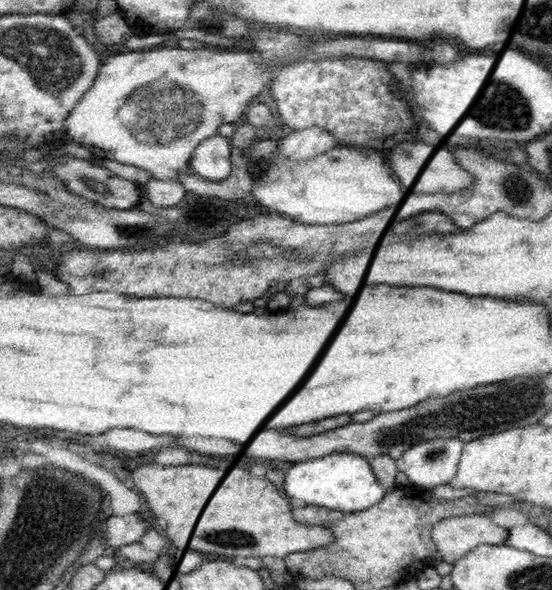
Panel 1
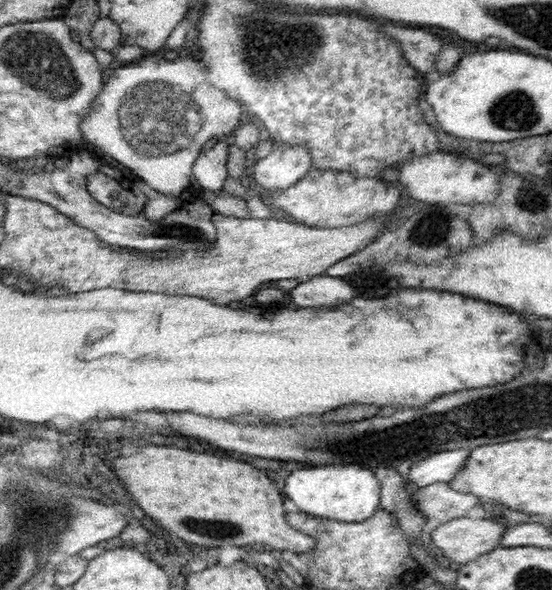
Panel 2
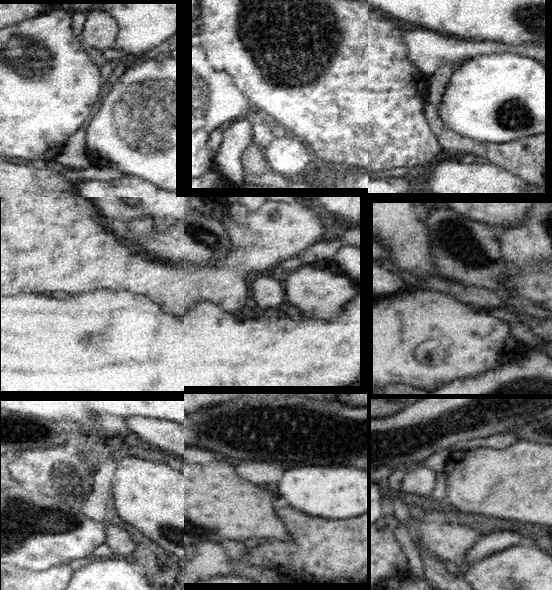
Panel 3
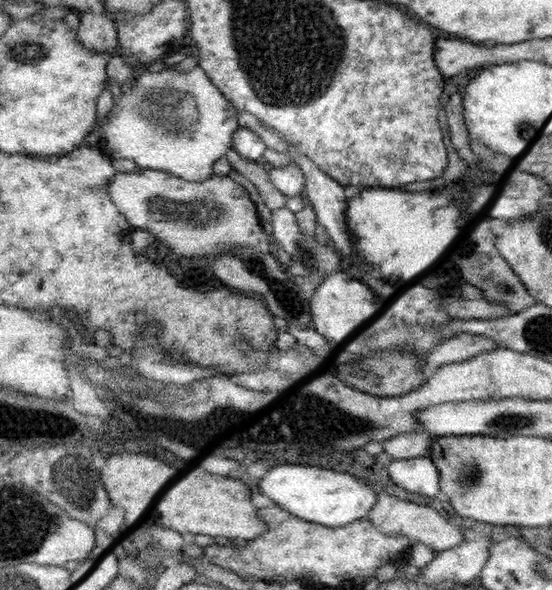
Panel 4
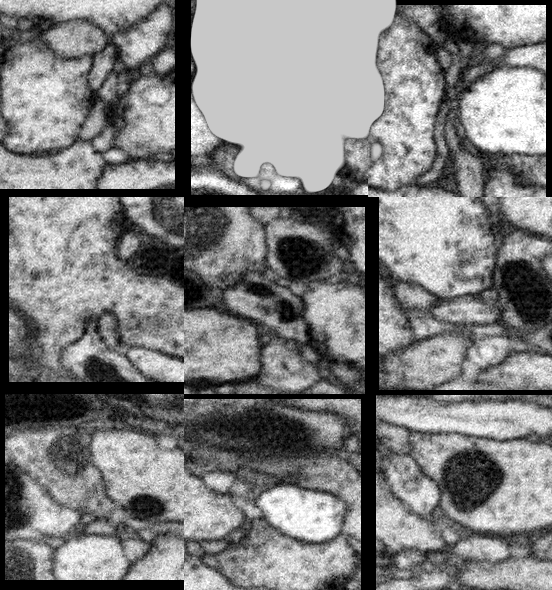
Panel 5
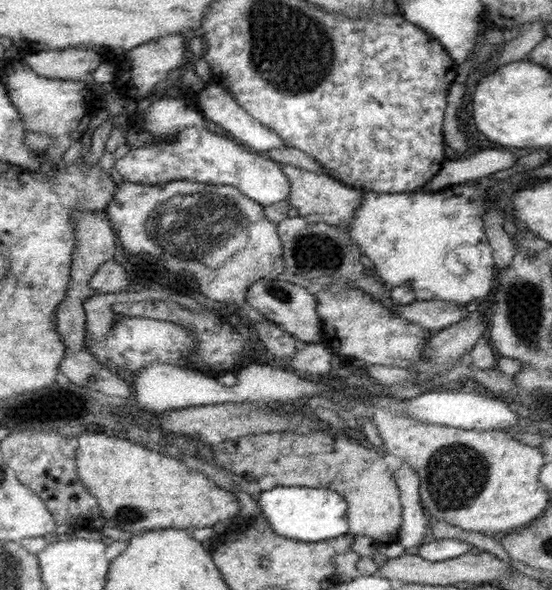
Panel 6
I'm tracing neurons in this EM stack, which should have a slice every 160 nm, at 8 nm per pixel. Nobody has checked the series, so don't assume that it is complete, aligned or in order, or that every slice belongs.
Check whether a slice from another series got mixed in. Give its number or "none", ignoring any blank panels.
none

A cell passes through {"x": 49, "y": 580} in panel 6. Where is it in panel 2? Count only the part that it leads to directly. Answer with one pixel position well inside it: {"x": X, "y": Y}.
{"x": 126, "y": 584}

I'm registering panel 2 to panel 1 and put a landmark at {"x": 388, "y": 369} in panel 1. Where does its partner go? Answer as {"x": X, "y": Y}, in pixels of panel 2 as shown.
{"x": 402, "y": 376}

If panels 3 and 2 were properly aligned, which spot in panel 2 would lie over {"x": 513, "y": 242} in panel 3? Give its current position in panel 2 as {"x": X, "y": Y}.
{"x": 499, "y": 232}

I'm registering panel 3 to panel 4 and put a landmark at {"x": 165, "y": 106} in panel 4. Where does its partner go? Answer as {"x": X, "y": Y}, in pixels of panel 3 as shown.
{"x": 152, "y": 108}

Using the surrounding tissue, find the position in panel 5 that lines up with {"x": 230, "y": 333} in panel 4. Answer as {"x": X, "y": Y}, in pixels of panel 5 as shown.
{"x": 216, "y": 342}

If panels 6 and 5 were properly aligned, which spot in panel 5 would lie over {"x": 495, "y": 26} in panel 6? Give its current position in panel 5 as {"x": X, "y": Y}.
{"x": 487, "y": 31}

